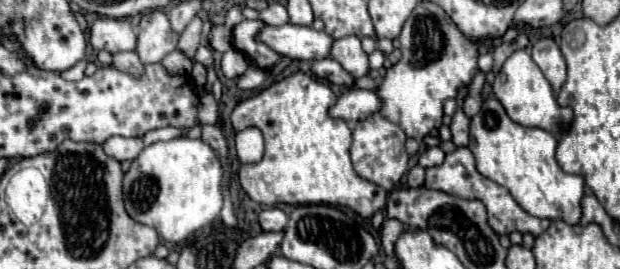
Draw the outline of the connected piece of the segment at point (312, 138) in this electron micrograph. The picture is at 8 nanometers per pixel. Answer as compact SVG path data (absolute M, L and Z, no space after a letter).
M295 72L281 82L271 84L269 88L257 92L255 96L239 102L231 114L231 124L235 130L257 126L265 136L265 156L255 164L241 164L239 184L245 194L259 204L329 204L343 206L357 212L361 218L371 220L375 212L385 210L387 192L375 184L359 178L353 170L349 148L351 148L351 130L345 120L331 118L327 114L329 106L335 104L335 94L327 84L317 82L315 78Z

